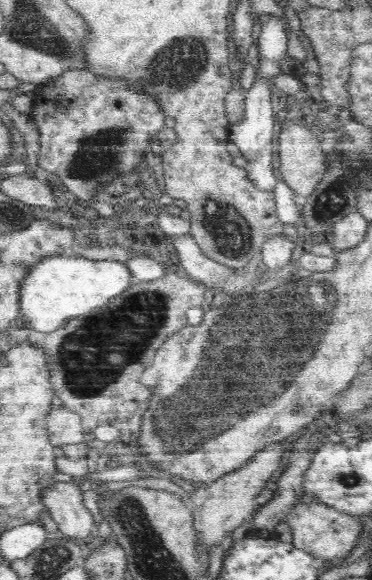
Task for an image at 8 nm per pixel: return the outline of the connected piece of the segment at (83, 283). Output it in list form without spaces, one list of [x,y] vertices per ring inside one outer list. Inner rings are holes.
[[[75,254],[48,256],[48,258],[42,258],[40,264],[32,265],[29,270],[26,270],[25,279],[19,286],[19,312],[24,318],[23,324],[41,333],[51,333],[64,326],[68,319],[95,311],[97,308],[111,303],[113,298],[122,294],[130,285],[133,285],[133,282],[131,272],[126,264],[114,260],[96,262]]]

